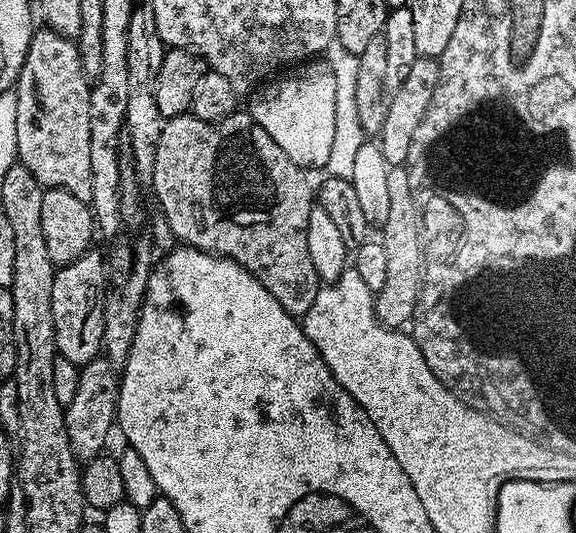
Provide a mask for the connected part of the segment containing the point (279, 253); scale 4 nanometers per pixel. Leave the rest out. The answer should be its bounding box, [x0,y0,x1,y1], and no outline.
[152,112,320,316]

